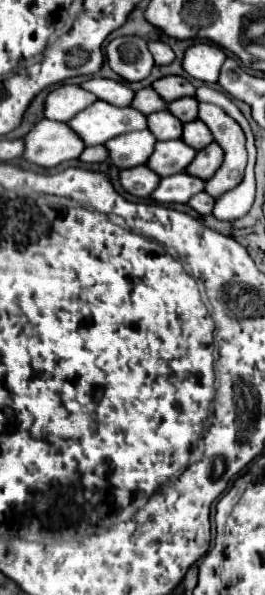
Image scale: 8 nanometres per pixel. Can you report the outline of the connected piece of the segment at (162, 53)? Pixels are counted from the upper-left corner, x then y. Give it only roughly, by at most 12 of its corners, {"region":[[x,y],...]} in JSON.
{"region":[[153,41],[149,51],[155,65],[169,65],[175,53],[167,43]]}

